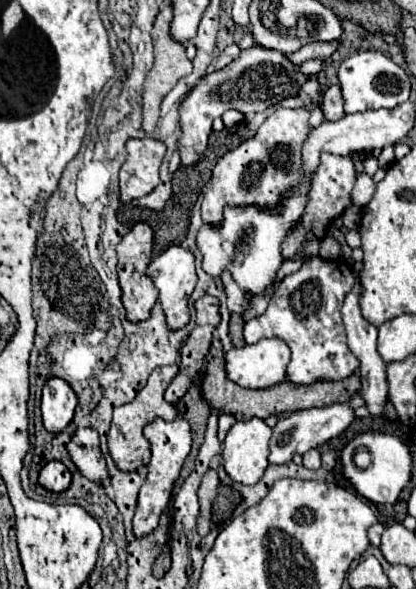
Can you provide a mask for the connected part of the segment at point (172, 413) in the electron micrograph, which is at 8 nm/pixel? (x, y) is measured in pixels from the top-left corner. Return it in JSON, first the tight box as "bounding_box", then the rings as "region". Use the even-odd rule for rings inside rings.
{"bounding_box":[108,364,178,472],"region":[[[178,364],[156,368],[150,374],[148,384],[138,392],[138,396],[134,400],[114,410],[114,420],[112,420],[110,434],[108,434],[108,448],[110,448],[110,456],[114,458],[114,462],[120,470],[134,472],[140,466],[146,466],[150,462],[150,442],[144,436],[144,426],[146,424],[154,422],[156,418],[164,418],[164,420],[170,422],[178,416],[178,410],[170,402],[164,400],[164,392],[166,392],[166,388],[170,386],[170,382],[176,374],[178,374]]]}

